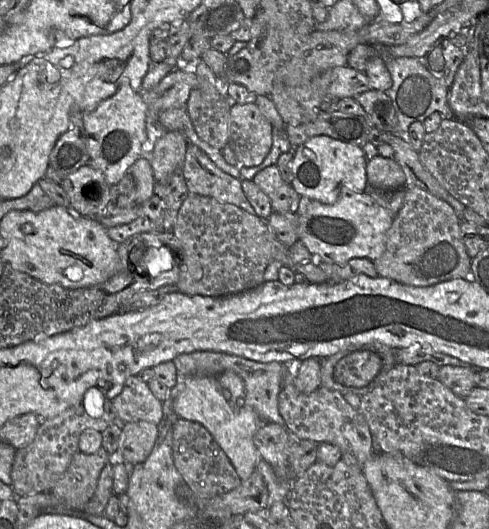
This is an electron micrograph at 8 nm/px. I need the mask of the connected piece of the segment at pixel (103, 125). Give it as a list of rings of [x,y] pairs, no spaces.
[[[123,84],[111,97],[103,100],[98,107],[81,114],[87,136],[89,165],[102,175],[105,183],[112,186],[120,182],[131,166],[141,158],[142,147],[147,139],[148,106],[140,92]]]

